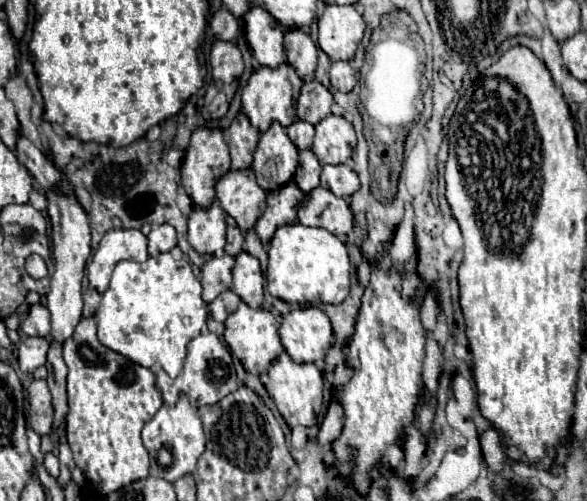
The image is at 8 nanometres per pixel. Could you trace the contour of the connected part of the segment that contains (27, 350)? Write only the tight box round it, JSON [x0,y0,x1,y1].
[19,338,47,374]

